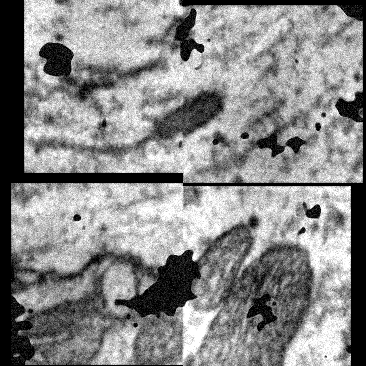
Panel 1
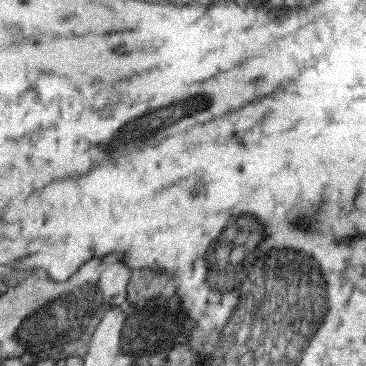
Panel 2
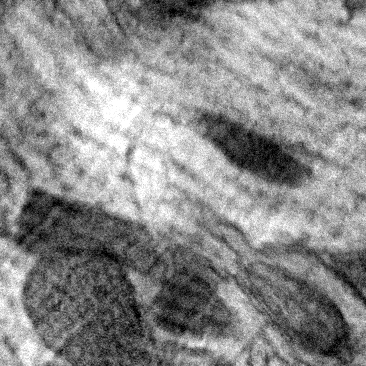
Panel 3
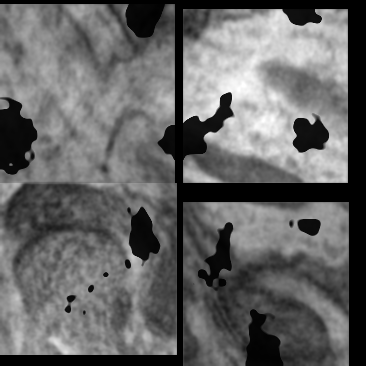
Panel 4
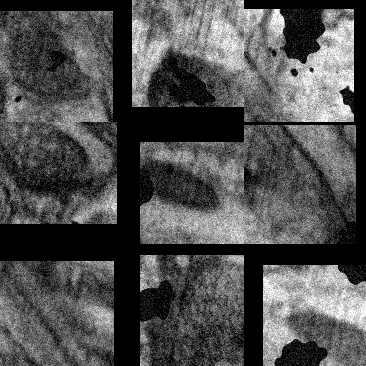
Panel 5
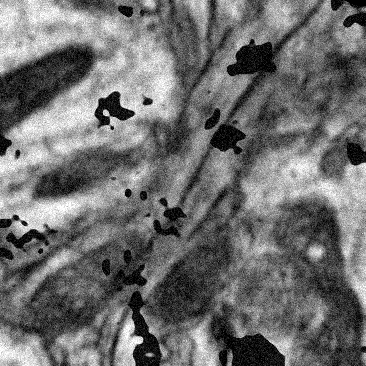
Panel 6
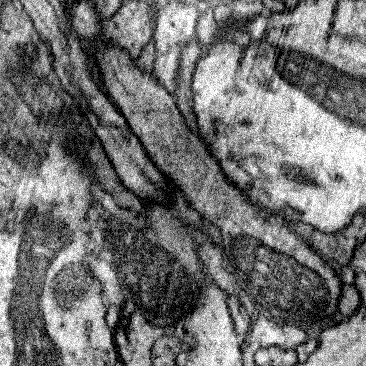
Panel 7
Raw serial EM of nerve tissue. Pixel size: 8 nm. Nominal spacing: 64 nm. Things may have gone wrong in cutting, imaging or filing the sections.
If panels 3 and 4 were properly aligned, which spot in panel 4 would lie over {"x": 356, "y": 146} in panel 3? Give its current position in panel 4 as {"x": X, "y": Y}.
{"x": 342, "y": 152}

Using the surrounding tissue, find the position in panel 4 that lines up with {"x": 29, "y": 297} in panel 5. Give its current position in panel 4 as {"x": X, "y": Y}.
{"x": 140, "y": 154}

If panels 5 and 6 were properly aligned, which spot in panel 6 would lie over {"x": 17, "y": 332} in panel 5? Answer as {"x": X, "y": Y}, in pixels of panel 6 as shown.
{"x": 212, "y": 194}

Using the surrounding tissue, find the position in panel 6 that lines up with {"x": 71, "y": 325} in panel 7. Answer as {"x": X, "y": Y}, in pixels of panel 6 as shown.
{"x": 290, "y": 326}

